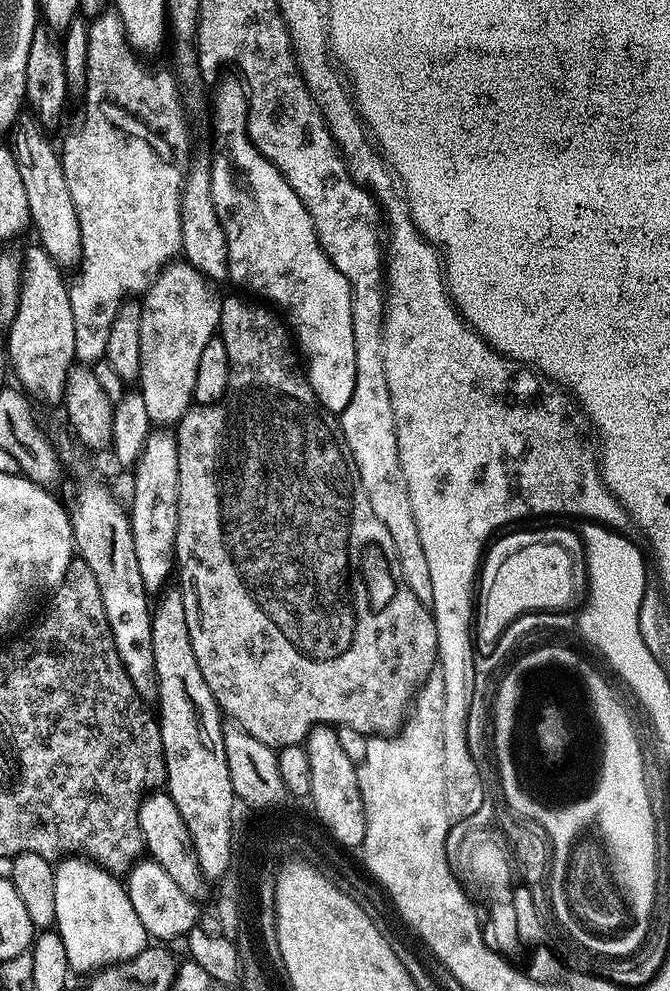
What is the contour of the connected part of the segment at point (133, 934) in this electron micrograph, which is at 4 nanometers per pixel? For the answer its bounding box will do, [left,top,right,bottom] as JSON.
[54,858,149,973]

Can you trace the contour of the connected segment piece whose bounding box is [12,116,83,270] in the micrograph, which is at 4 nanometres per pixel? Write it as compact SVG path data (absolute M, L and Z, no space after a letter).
M26 116L23 117L15 127L14 133L16 132L16 138L12 142L13 151L16 153L16 161L19 164L19 170L21 171L22 182L25 183L26 198L30 201L30 214L32 215L31 227L36 228L36 232L40 235L40 240L38 240L39 247L43 248L44 253L56 263L57 266L62 270L69 270L68 268L75 269L77 265L80 264L83 257L83 246L82 246L82 230L80 229L80 223L78 222L78 210L74 210L74 202L70 198L70 190L66 185L66 180L64 176L64 168L61 166L59 153L54 150L53 146L50 144L49 140L46 138L47 133L41 128L41 126L35 121L33 117Z

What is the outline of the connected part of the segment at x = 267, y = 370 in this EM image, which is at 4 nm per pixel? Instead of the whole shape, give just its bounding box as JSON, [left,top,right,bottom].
[174,296,438,750]

